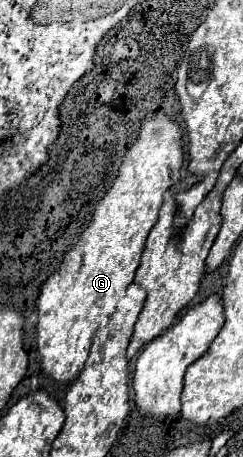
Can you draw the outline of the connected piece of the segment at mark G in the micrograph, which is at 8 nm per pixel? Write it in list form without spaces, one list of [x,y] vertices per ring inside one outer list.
[[[155,114],[141,122],[139,134],[127,148],[113,186],[95,206],[91,224],[47,278],[37,298],[37,346],[43,356],[43,374],[53,380],[75,380],[89,356],[91,336],[111,316],[117,302],[125,296],[127,286],[133,282],[145,238],[157,222],[163,194],[181,178],[181,136],[183,132],[171,116]]]

